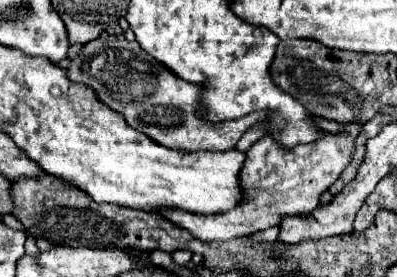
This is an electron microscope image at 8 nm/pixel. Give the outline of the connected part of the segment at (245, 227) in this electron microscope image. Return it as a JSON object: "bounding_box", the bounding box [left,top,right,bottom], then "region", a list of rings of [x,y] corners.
{"bounding_box":[162,124,362,240],"region":[[[342,124],[340,134],[324,134],[320,140],[310,144],[296,144],[286,150],[274,136],[264,136],[248,152],[246,162],[240,172],[242,188],[246,190],[244,202],[220,216],[198,216],[190,212],[170,210],[162,212],[168,220],[186,228],[192,236],[200,240],[230,240],[244,234],[254,234],[270,226],[278,226],[284,216],[300,216],[300,212],[312,212],[320,196],[330,188],[344,172],[344,166],[350,164],[354,152],[354,140],[360,134],[362,124]]]}

